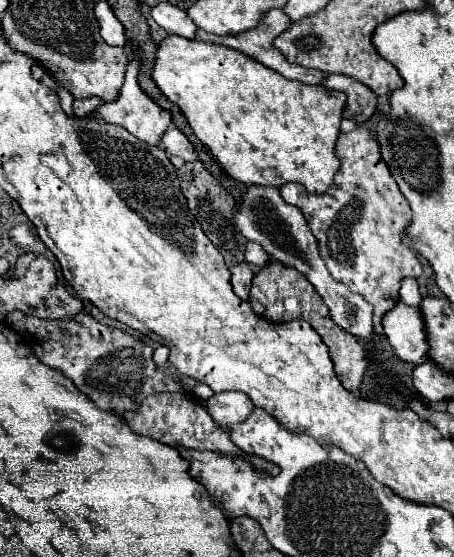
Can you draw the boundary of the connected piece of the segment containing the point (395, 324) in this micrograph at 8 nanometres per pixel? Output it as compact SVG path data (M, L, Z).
M396 303L382 319L384 333L394 353L408 363L420 365L428 361L428 339L424 319L418 307Z

